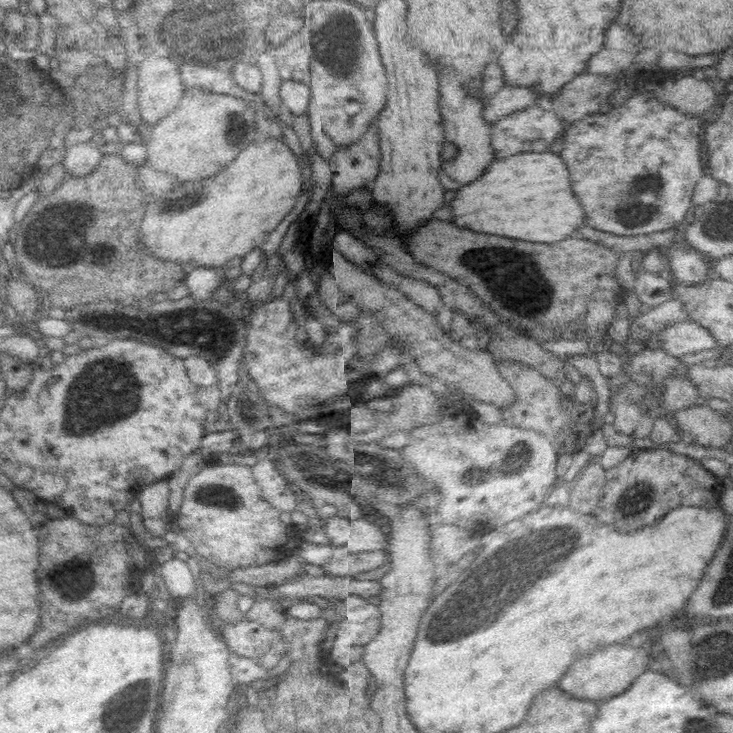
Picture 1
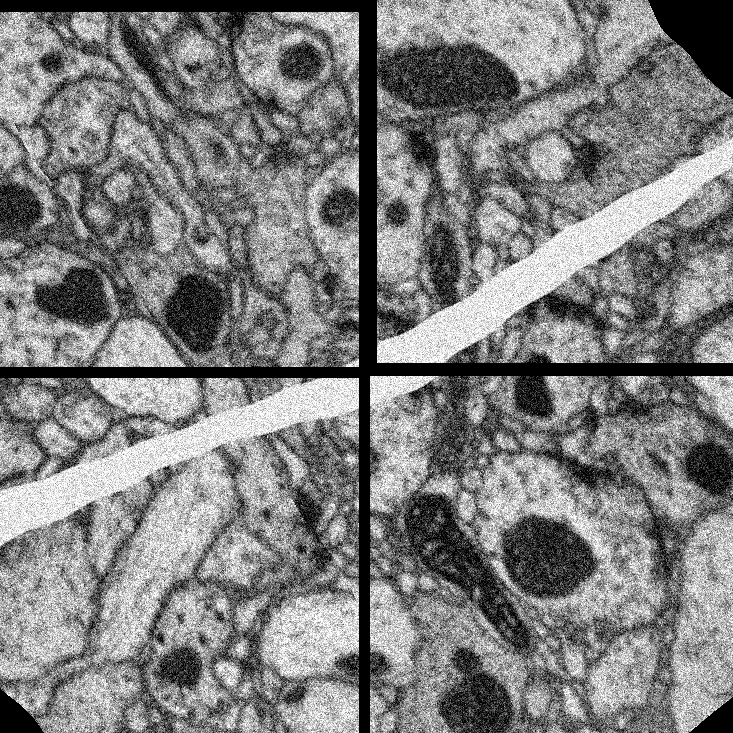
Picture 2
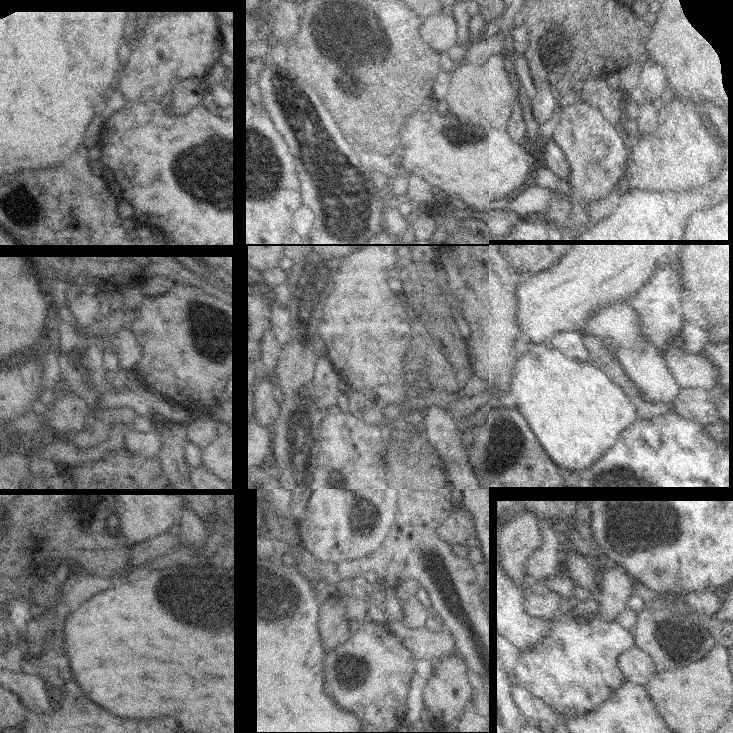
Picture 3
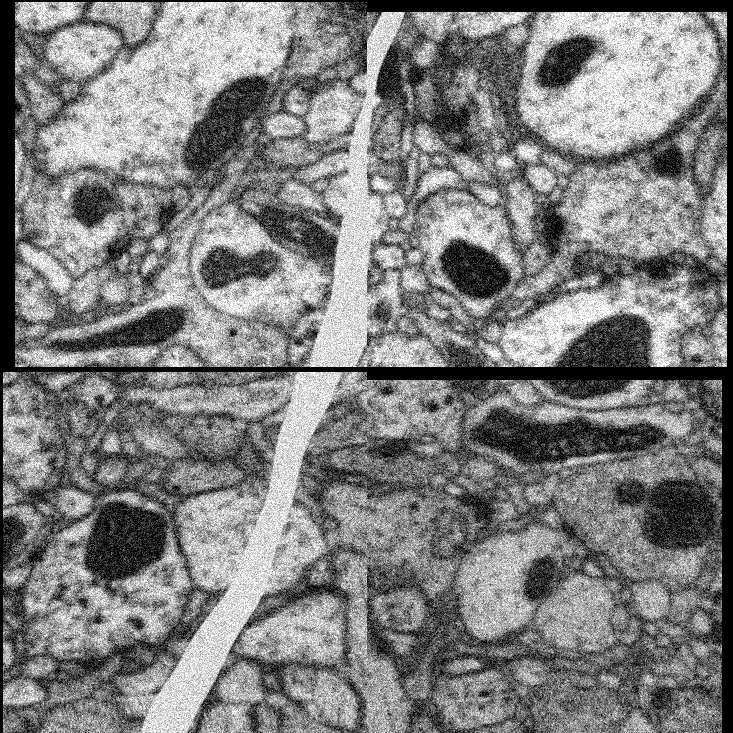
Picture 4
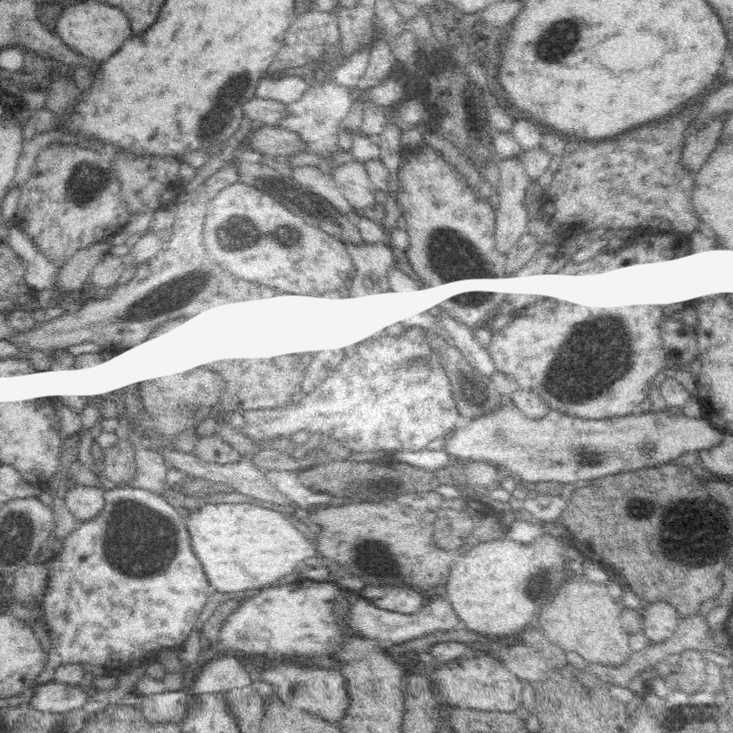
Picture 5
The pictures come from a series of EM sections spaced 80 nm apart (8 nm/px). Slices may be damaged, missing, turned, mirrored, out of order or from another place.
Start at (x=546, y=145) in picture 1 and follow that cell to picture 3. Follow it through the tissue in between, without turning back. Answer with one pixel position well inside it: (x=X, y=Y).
(x=618, y=328)

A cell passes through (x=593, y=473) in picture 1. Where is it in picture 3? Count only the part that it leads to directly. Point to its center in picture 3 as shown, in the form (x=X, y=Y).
(x=339, y=618)

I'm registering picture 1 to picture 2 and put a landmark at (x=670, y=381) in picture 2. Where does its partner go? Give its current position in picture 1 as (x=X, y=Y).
(x=155, y=605)

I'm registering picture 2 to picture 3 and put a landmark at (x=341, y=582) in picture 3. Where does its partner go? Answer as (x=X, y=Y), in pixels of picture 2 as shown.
(x=341, y=136)

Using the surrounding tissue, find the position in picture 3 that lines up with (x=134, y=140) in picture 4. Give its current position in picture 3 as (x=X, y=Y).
(x=281, y=669)

